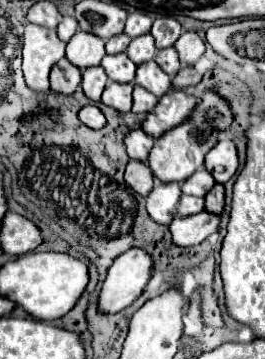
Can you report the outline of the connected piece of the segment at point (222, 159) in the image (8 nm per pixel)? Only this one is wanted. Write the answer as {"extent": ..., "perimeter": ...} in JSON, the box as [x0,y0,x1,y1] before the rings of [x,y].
{"extent":[205,139,239,183],"perimeter":[[[229,139],[219,141],[205,155],[205,167],[207,167],[207,171],[213,175],[213,179],[217,183],[227,183],[237,173],[237,167],[239,167],[237,149],[235,149],[233,141],[229,141]]]}

